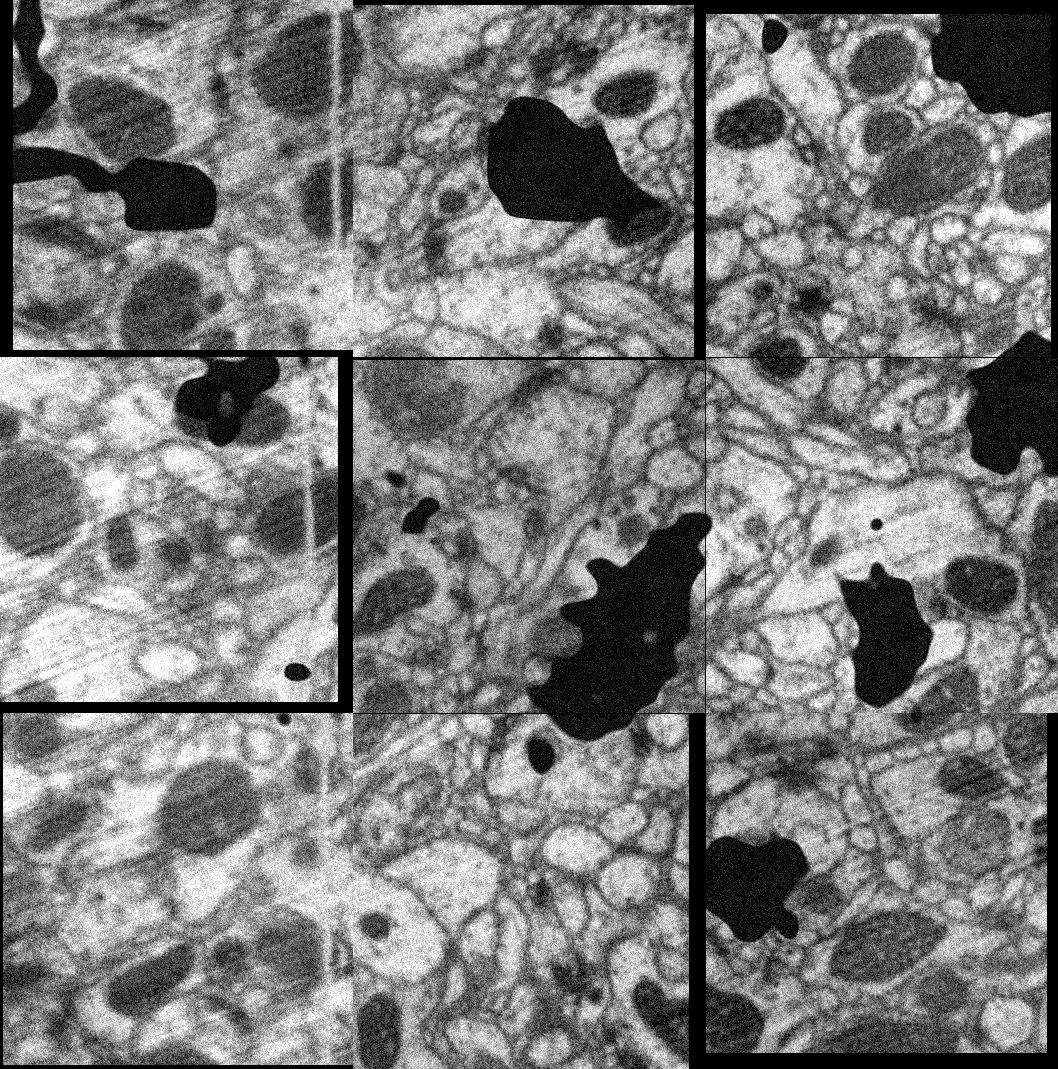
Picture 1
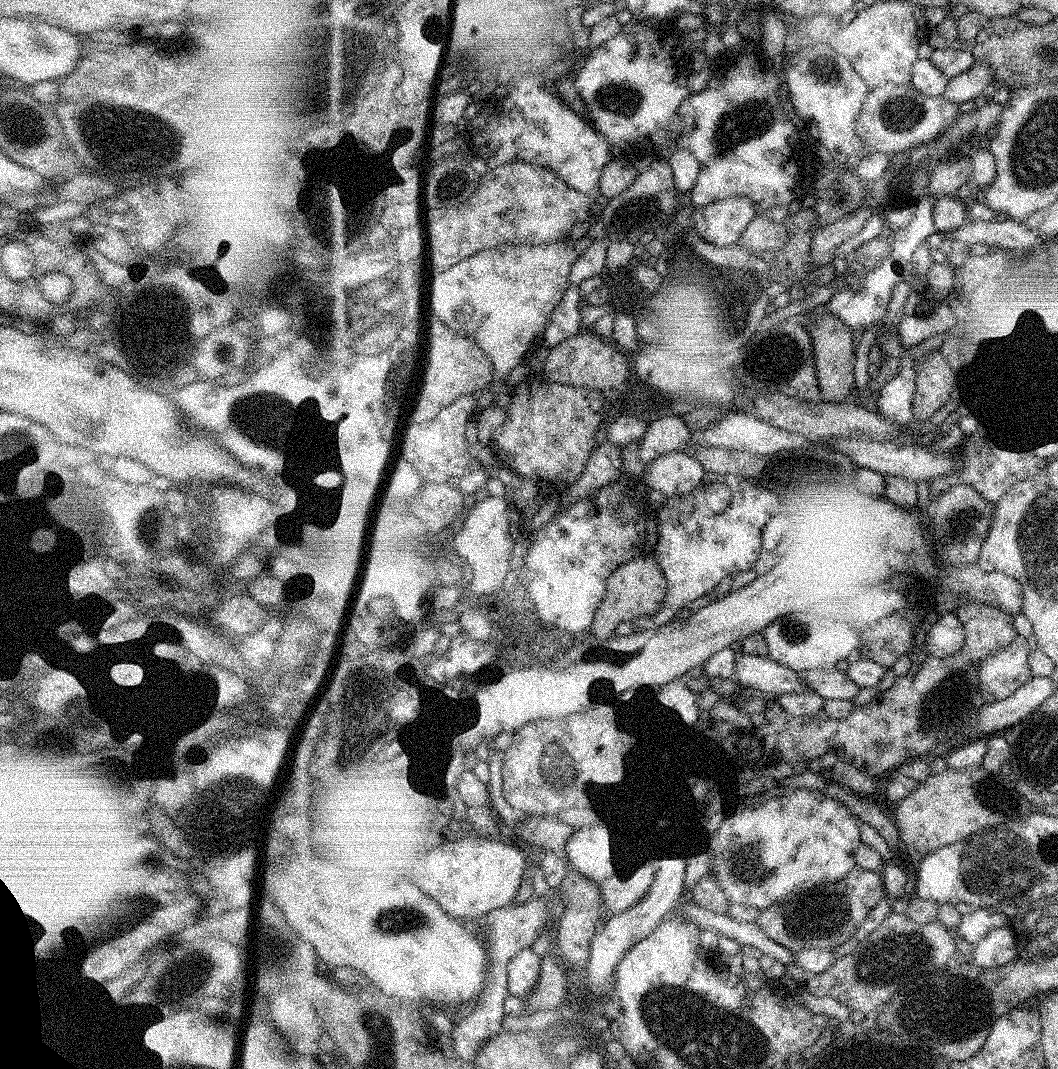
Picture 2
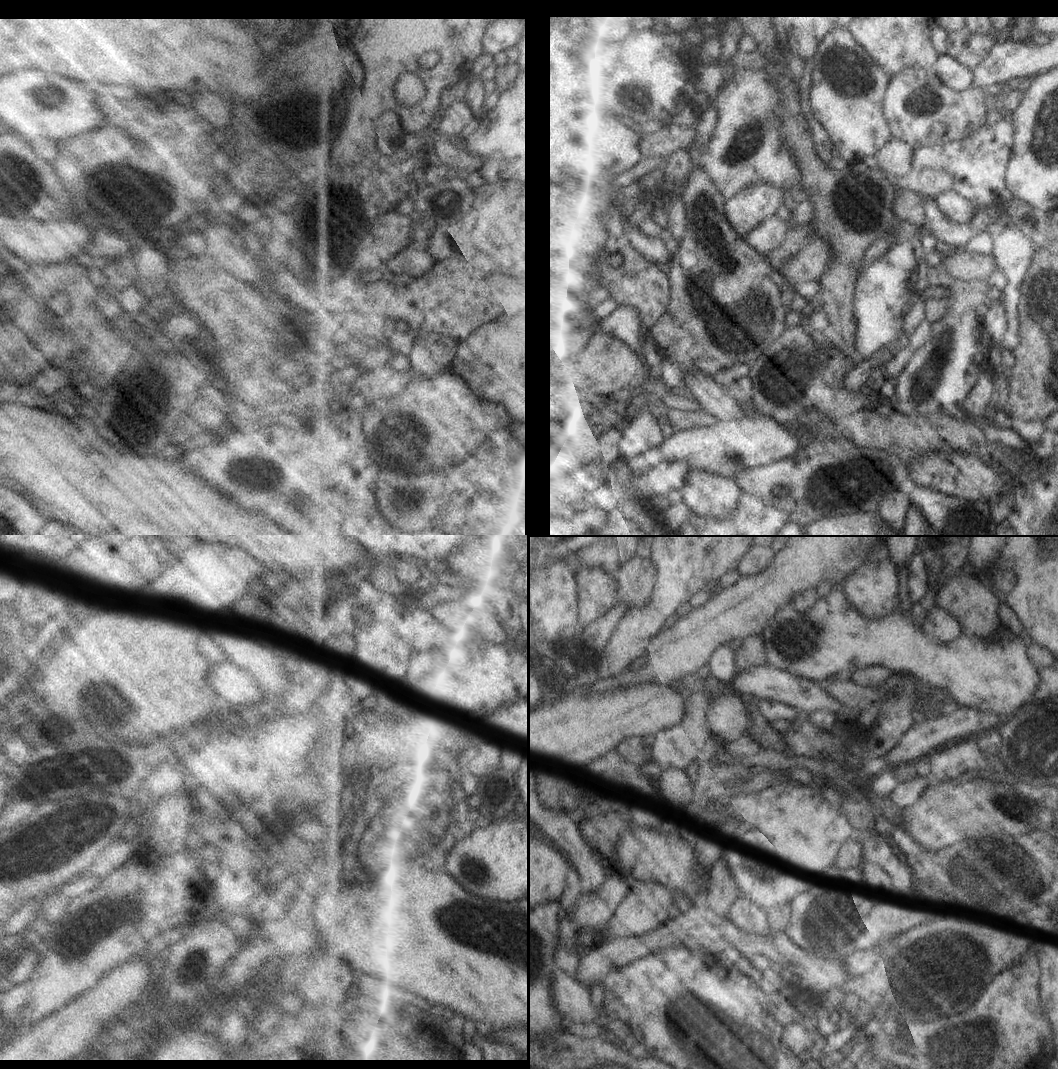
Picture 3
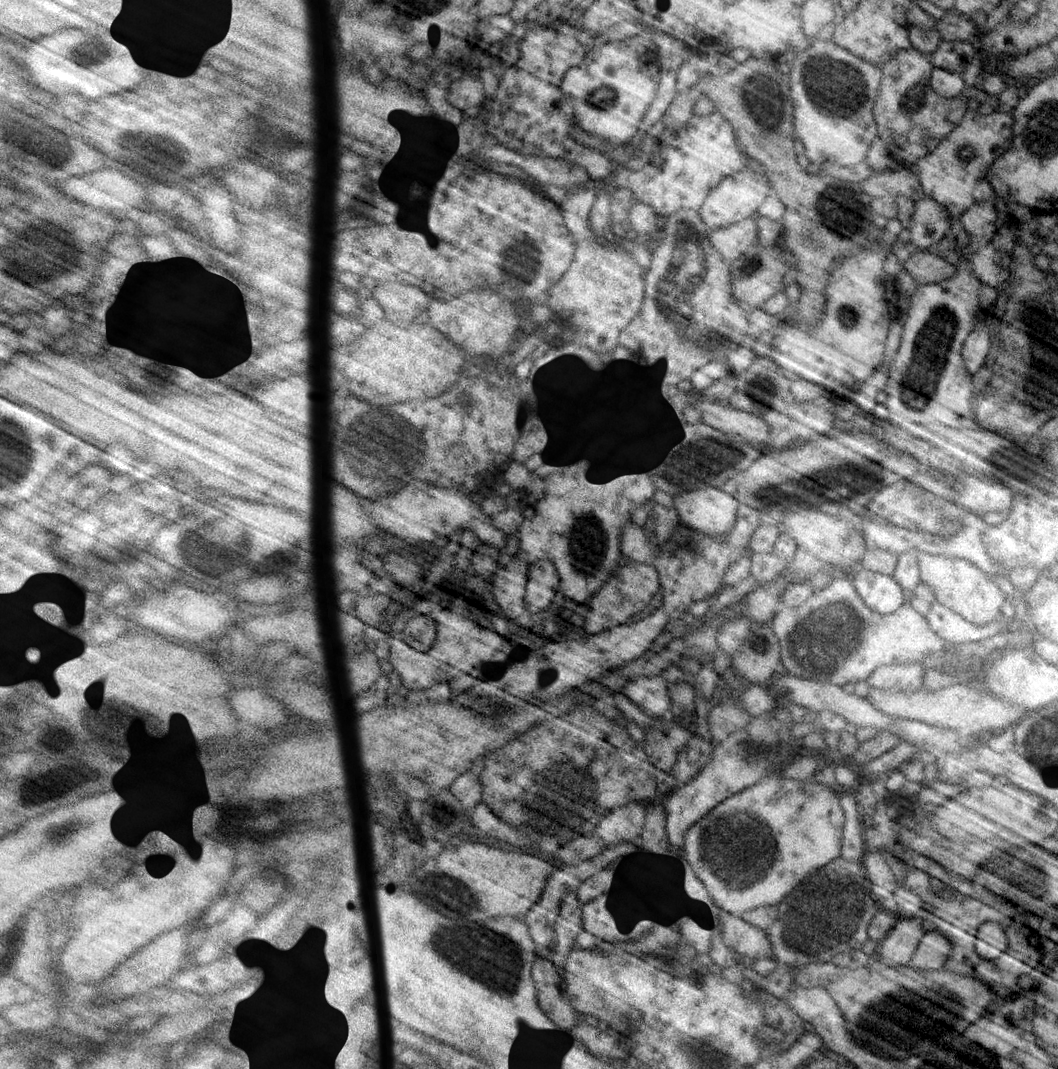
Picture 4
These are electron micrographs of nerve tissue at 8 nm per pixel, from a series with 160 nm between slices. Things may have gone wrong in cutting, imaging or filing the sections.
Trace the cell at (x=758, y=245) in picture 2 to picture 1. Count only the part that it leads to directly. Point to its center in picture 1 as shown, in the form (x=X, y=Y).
(x=788, y=249)

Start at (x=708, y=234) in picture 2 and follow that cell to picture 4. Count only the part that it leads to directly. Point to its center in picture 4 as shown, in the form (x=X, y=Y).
(x=737, y=199)

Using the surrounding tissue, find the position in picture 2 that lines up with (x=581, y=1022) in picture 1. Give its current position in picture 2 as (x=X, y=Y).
(x=590, y=1019)

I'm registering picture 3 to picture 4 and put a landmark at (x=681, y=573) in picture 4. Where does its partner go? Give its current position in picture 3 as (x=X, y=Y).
(x=678, y=569)

